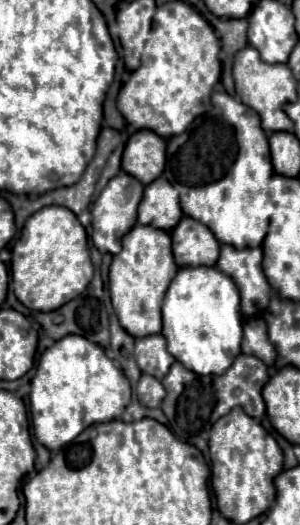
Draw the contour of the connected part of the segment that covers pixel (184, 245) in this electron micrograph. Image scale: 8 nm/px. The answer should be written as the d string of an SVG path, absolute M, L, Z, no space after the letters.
M182 217L170 231L172 251L178 265L214 265L220 243L214 233L192 217Z

